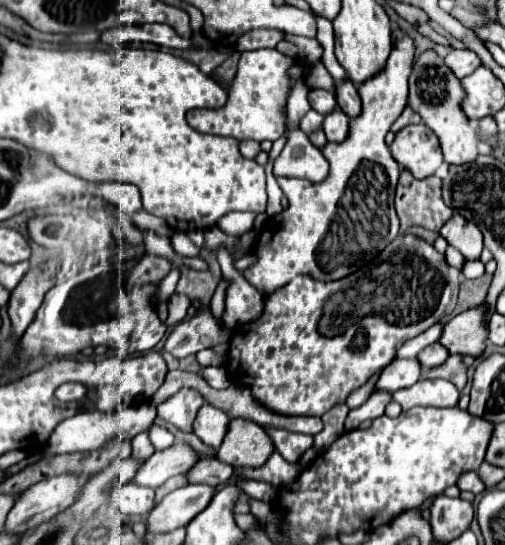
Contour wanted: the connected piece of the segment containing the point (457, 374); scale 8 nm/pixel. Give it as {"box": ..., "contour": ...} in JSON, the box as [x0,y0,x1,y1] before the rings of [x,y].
{"box":[424,355,466,391],"contour":[[[450,355],[442,365],[428,369],[424,377],[426,379],[448,379],[462,391],[466,385],[466,365],[462,361],[462,355]]]}

